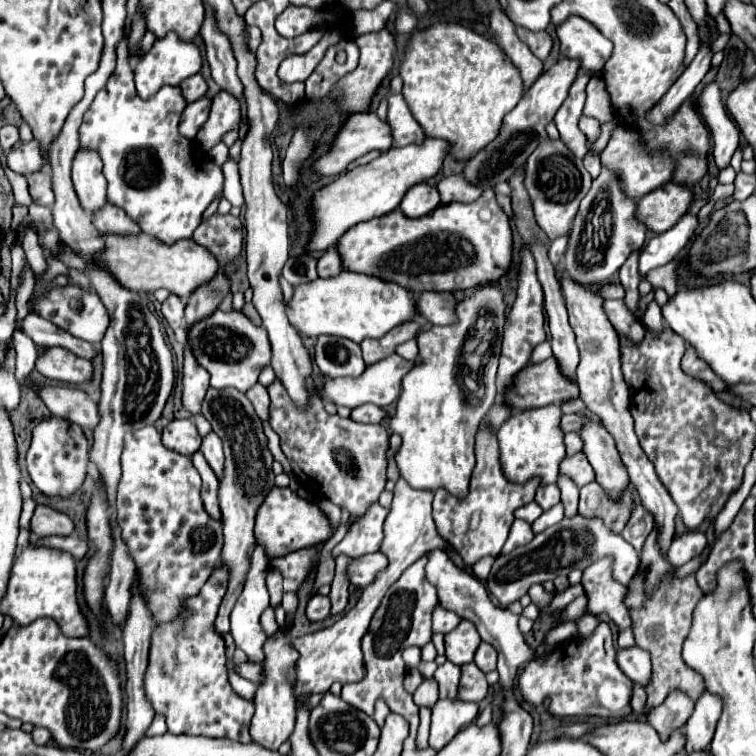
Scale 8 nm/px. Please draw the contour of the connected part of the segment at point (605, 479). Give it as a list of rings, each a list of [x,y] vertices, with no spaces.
[[[589,421],[589,427],[579,435],[583,439],[583,453],[595,469],[595,481],[607,491],[609,499],[619,501],[629,487],[629,475],[617,453],[613,437],[605,427],[593,421]]]

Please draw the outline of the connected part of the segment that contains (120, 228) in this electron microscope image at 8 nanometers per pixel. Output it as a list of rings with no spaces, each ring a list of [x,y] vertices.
[[[105,203],[99,211],[95,211],[93,217],[93,225],[101,231],[101,233],[119,233],[119,235],[133,235],[139,233],[141,229],[125,215],[125,211],[121,211],[119,207],[115,207],[113,203]]]

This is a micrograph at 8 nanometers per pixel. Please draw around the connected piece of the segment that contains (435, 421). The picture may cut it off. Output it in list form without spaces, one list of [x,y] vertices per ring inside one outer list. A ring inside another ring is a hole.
[[[495,283],[481,285],[473,289],[471,295],[463,297],[455,307],[457,323],[447,327],[431,327],[427,331],[417,333],[419,355],[415,367],[403,377],[401,381],[401,395],[397,401],[397,413],[389,423],[393,433],[403,437],[401,449],[397,453],[397,465],[401,477],[413,489],[429,489],[435,491],[437,487],[445,487],[453,491],[453,495],[465,495],[469,475],[473,471],[475,455],[475,433],[479,429],[481,419],[493,407],[497,397],[497,365],[501,355],[501,339],[503,339],[503,325],[507,319],[507,305],[503,301],[503,293]]]

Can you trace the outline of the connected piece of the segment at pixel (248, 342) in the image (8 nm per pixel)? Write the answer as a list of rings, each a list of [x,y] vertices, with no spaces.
[[[217,309],[209,319],[203,319],[197,327],[193,327],[193,331],[189,331],[189,347],[197,359],[199,365],[203,365],[209,375],[211,375],[211,387],[215,389],[225,389],[225,387],[233,387],[237,391],[247,391],[249,387],[253,387],[257,383],[259,373],[271,363],[271,345],[267,339],[267,331],[263,327],[253,325],[243,313],[239,311],[221,311]]]

